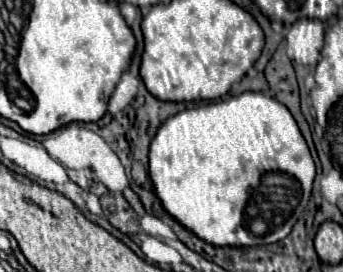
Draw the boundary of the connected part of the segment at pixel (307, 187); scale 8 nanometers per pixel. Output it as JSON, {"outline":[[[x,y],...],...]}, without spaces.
{"outline":[[[243,92],[239,96],[231,96],[229,100],[215,100],[209,104],[197,106],[197,108],[187,108],[175,116],[167,118],[151,142],[149,170],[151,170],[151,180],[157,190],[157,196],[163,202],[163,208],[183,226],[193,230],[201,240],[215,244],[215,246],[261,246],[261,244],[273,244],[273,242],[283,240],[291,232],[291,228],[303,214],[303,210],[307,208],[309,198],[311,198],[313,178],[315,178],[315,162],[313,162],[309,146],[307,146],[295,118],[289,114],[287,106],[283,106],[273,96],[267,96],[263,92]]]}

